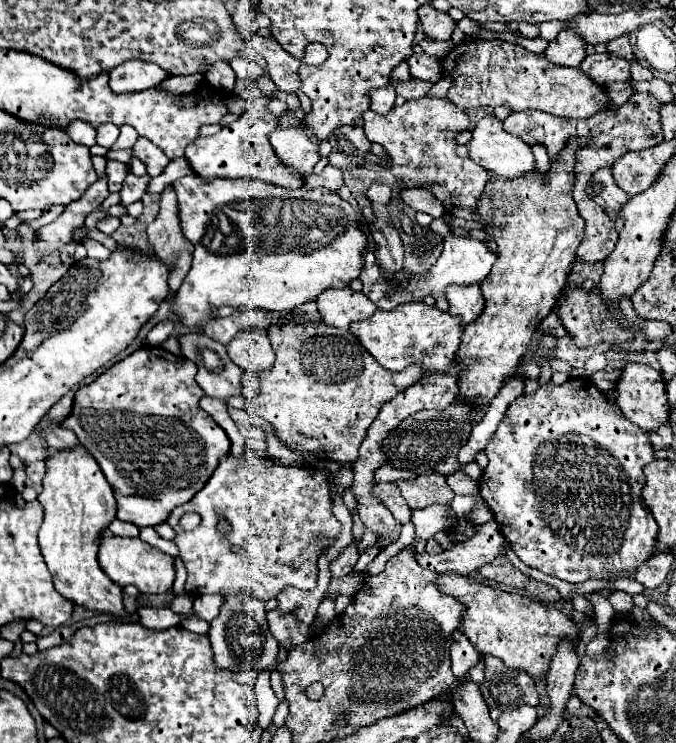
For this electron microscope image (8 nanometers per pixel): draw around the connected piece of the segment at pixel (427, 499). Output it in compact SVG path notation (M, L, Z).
M420 475L414 481L396 481L402 497L410 503L412 509L424 509L432 503L448 503L454 499L452 489L448 487L442 475Z

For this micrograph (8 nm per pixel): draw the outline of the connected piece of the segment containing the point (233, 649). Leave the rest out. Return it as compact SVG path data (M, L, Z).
M250 591L224 595L224 605L220 607L218 617L212 619L208 637L214 649L214 661L222 669L230 669L230 671L254 669L256 673L260 673L262 669L270 669L276 665L278 641L266 627L264 601L256 599Z

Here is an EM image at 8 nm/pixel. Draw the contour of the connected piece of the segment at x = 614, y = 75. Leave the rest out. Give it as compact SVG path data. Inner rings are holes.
M592 53L580 65L580 69L600 85L610 85L614 81L628 81L630 79L628 67L630 63L626 59L614 57L610 53Z

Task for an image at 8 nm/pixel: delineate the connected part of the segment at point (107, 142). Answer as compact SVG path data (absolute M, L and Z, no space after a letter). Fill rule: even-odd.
M104 123L96 129L96 143L102 145L102 147L112 147L114 141L118 139L118 127L112 125L112 123Z

